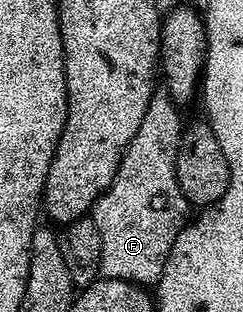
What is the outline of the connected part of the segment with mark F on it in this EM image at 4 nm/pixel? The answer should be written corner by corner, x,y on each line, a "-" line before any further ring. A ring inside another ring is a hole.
153,94
150,105
146,109
146,117
142,117
142,125
138,125
138,133
134,133
130,145
124,150
114,181
101,193
91,209
90,217
102,241
100,274
105,279
121,279
141,285
159,283
166,261
170,257
170,249
178,233
189,222
190,204
188,198
182,193
176,176
176,158
180,148
180,138
184,135
186,126
186,120
180,116
179,110
181,111
181,108
171,95

